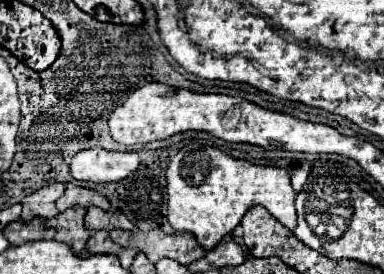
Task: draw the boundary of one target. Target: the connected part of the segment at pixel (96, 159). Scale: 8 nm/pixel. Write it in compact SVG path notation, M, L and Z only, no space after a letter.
M92 147L78 151L72 157L70 173L78 181L90 183L110 183L128 177L140 165L136 151L108 151L102 147Z

